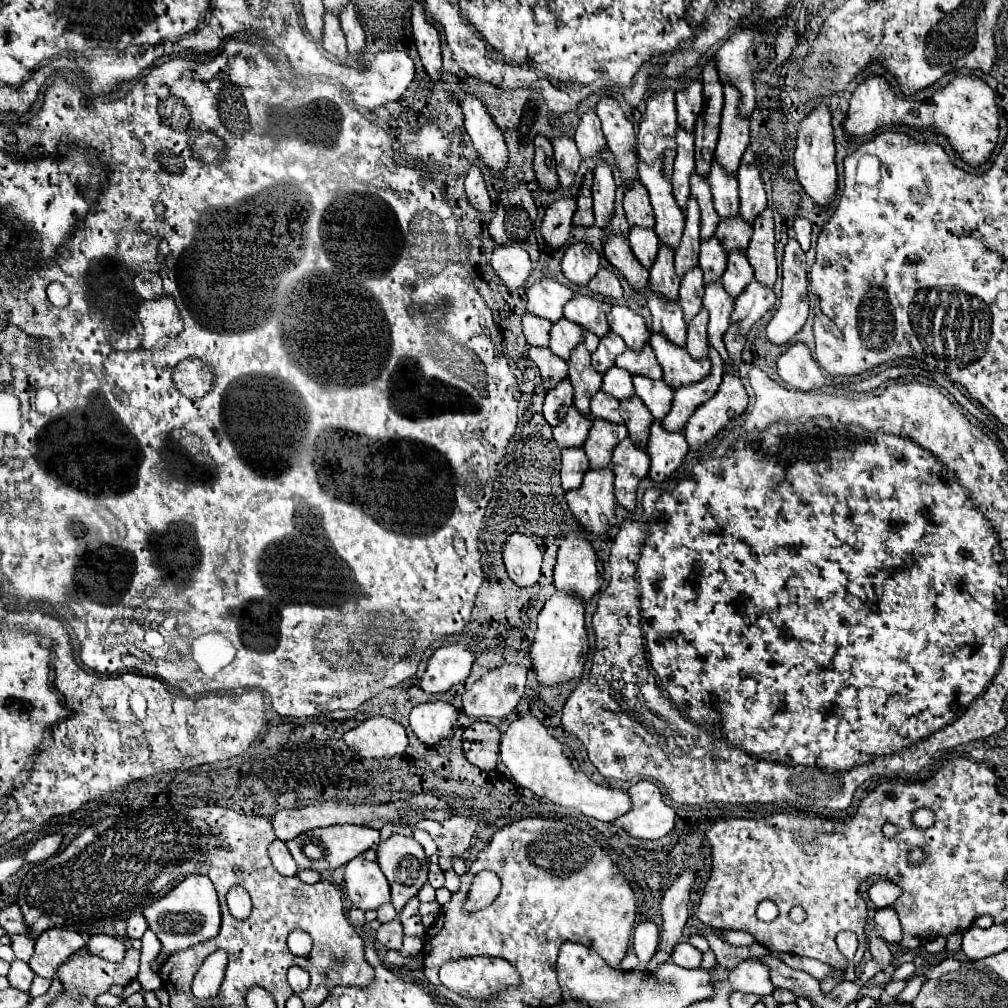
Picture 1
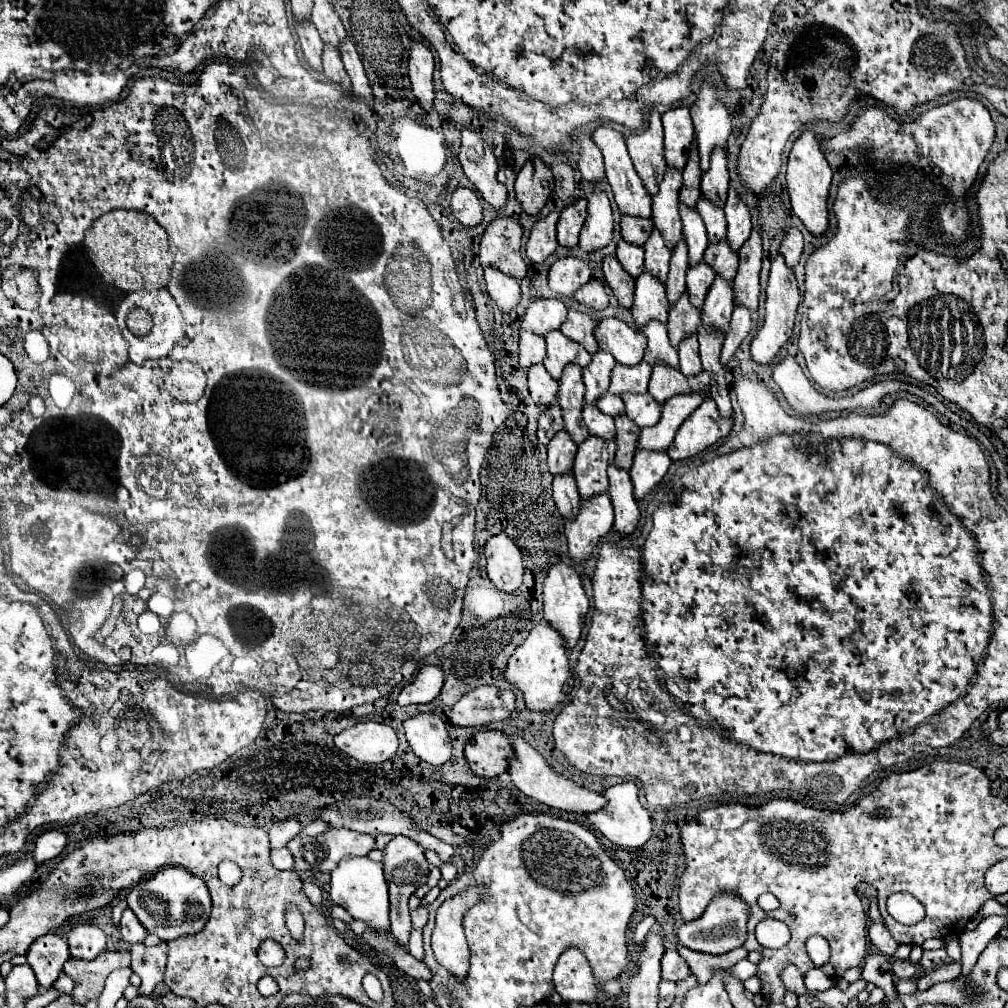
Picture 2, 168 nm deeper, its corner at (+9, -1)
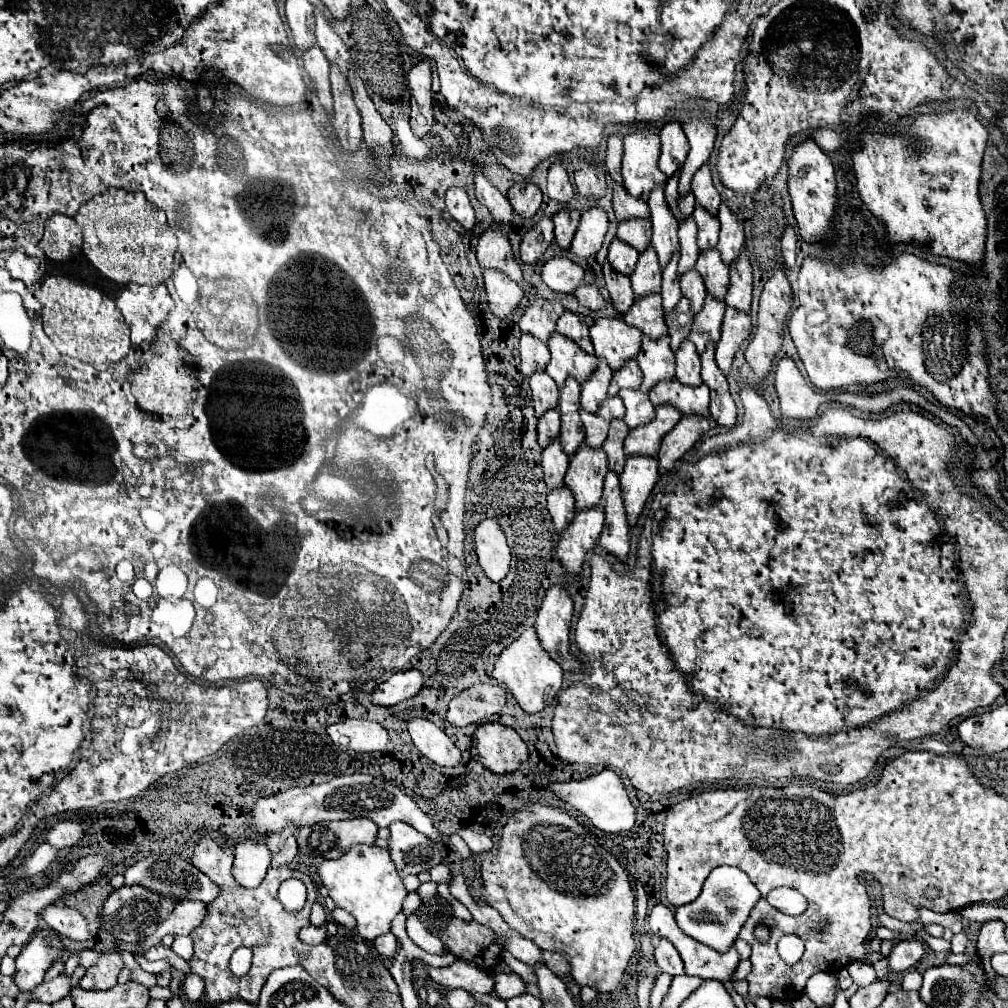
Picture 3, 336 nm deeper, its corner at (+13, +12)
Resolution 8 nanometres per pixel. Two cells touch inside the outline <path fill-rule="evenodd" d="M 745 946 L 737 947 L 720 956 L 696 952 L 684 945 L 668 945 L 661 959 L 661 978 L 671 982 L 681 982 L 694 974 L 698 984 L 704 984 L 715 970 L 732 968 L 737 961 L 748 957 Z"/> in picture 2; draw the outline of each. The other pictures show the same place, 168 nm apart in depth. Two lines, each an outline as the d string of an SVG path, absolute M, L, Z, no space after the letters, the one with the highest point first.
M680 944L676 946L676 949L679 955L684 958L684 961L686 961L687 967L691 969L691 974L695 975L698 984L706 983L715 970L727 970L727 968L732 968L737 961L748 957L749 953L745 946L737 947L737 949L728 951L728 953L724 953L720 956L696 952Z
M668 945L661 959L661 978L671 982L681 982L691 975L684 958L679 955L676 946Z

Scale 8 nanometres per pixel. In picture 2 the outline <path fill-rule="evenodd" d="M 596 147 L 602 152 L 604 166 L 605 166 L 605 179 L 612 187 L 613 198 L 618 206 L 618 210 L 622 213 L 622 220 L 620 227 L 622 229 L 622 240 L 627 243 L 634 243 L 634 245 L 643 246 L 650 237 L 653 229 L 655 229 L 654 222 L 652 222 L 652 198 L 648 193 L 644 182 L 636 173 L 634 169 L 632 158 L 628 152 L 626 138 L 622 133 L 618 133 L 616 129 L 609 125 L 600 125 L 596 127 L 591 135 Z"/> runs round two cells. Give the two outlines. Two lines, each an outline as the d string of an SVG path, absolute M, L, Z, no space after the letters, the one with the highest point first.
M603 124L596 127L591 135L591 139L593 139L596 147L602 152L605 166L605 179L610 187L612 187L613 198L618 206L618 210L622 214L651 218L652 198L646 187L644 187L644 182L642 182L642 179L636 173L636 169L634 169L624 135L620 132L618 133L613 127Z
M622 214L621 218L622 240L627 243L643 246L648 237L650 237L650 233L655 229L651 218L627 214Z

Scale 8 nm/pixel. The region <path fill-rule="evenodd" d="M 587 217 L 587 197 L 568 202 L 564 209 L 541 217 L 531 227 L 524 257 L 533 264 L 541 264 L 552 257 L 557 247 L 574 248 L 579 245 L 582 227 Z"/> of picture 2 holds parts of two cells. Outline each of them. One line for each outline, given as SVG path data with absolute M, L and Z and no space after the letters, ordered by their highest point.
M580 197L575 202L568 202L564 209L561 209L560 218L557 223L557 241L560 246L574 248L579 245L579 238L582 227L587 217L587 197Z
M552 211L549 215L541 217L531 227L530 236L526 243L524 257L533 264L541 264L552 257L559 246L557 241L557 223L561 212Z

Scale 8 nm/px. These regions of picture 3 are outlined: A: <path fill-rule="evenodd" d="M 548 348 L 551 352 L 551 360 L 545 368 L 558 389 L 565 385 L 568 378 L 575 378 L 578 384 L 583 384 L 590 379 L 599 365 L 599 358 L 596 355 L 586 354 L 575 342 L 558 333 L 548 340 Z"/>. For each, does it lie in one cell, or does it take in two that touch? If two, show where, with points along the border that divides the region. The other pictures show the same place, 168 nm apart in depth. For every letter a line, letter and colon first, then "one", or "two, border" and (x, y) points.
A: one

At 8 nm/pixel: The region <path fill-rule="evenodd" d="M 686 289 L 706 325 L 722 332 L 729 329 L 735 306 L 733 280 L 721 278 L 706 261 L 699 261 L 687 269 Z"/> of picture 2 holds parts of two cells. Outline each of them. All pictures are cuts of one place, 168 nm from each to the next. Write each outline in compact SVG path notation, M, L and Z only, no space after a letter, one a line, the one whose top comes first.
M699 261L697 265L691 265L687 269L686 289L689 299L696 309L701 310L703 307L706 294L716 276L717 273L706 261Z
M717 275L701 307L701 320L710 328L727 331L735 306L734 298L733 280Z

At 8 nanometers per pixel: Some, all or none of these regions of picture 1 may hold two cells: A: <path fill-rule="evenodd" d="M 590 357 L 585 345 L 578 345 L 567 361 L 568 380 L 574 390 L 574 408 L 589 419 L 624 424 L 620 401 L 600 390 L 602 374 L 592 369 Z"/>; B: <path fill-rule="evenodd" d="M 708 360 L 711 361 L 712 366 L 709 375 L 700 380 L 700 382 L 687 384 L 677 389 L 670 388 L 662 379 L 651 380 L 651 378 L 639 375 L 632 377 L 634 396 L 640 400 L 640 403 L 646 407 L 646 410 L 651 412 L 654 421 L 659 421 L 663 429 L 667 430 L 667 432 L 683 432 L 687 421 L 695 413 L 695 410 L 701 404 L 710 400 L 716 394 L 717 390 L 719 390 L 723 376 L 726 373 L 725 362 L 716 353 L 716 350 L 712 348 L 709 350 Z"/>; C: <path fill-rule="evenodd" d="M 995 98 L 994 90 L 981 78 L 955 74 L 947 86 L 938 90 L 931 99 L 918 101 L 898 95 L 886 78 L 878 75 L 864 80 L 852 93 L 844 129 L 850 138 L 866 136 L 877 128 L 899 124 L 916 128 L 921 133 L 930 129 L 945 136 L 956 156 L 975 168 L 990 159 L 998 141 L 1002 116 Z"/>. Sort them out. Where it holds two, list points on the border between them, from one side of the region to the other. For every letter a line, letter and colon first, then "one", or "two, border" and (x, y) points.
A: two, border (599, 391), (589, 400), (589, 412), (594, 418)
B: two, border (674, 389), (670, 409), (661, 422)
C: one

